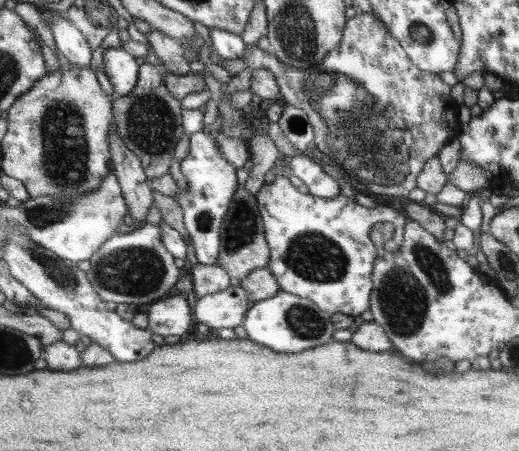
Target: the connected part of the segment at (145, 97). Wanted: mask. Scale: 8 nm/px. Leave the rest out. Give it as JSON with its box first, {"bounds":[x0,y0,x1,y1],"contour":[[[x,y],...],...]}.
{"bounds":[114,62,183,180],"contour":[[[145,62],[140,65],[135,88],[114,102],[114,131],[135,156],[139,157],[148,180],[169,173],[177,142],[183,136],[182,108],[166,88],[162,70]]]}

